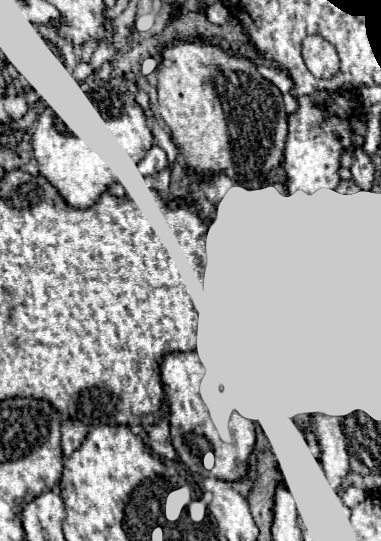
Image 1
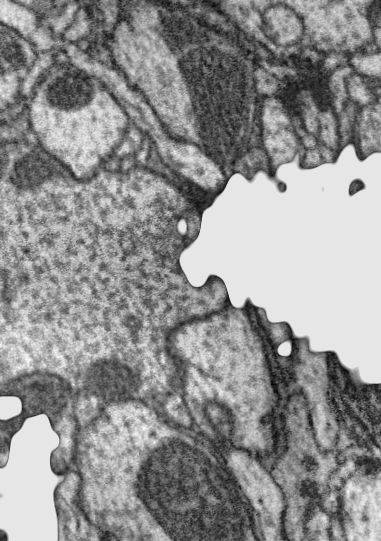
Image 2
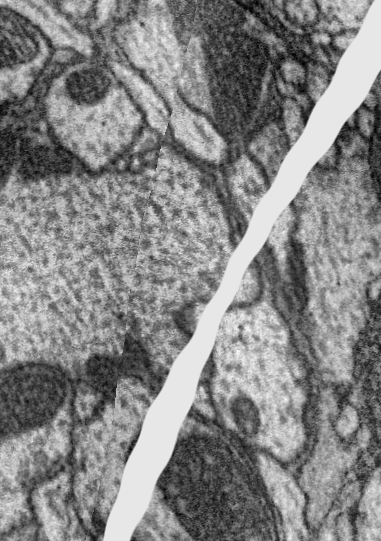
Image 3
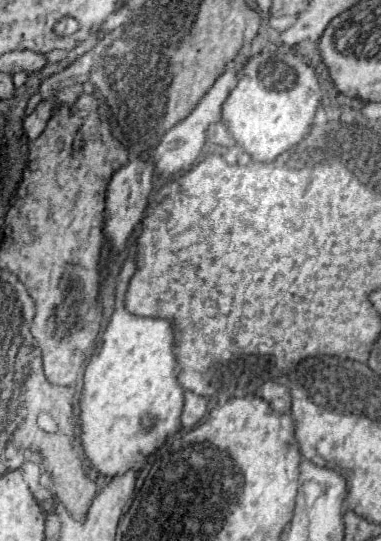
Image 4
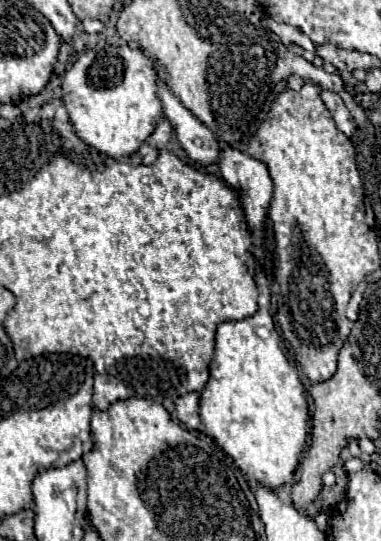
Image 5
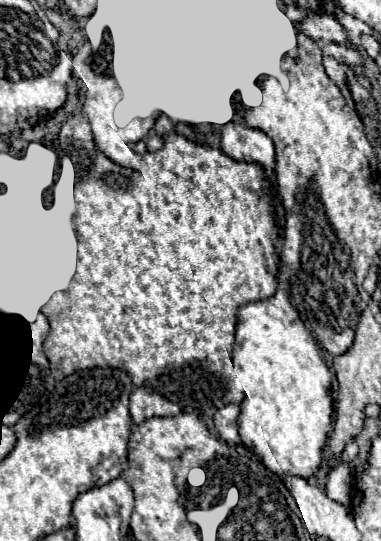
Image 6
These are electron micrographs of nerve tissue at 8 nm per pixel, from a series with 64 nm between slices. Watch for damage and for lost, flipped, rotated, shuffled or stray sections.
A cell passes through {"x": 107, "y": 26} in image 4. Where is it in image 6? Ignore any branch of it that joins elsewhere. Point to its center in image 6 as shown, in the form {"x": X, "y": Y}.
{"x": 293, "y": 14}

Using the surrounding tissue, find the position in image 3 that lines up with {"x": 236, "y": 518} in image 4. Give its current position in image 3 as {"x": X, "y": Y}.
{"x": 164, "y": 515}

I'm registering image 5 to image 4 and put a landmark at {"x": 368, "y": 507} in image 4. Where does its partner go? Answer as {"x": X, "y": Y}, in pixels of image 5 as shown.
{"x": 12, "y": 507}

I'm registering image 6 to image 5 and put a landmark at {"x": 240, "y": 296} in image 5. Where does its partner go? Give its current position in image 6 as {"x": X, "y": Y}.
{"x": 254, "y": 276}

